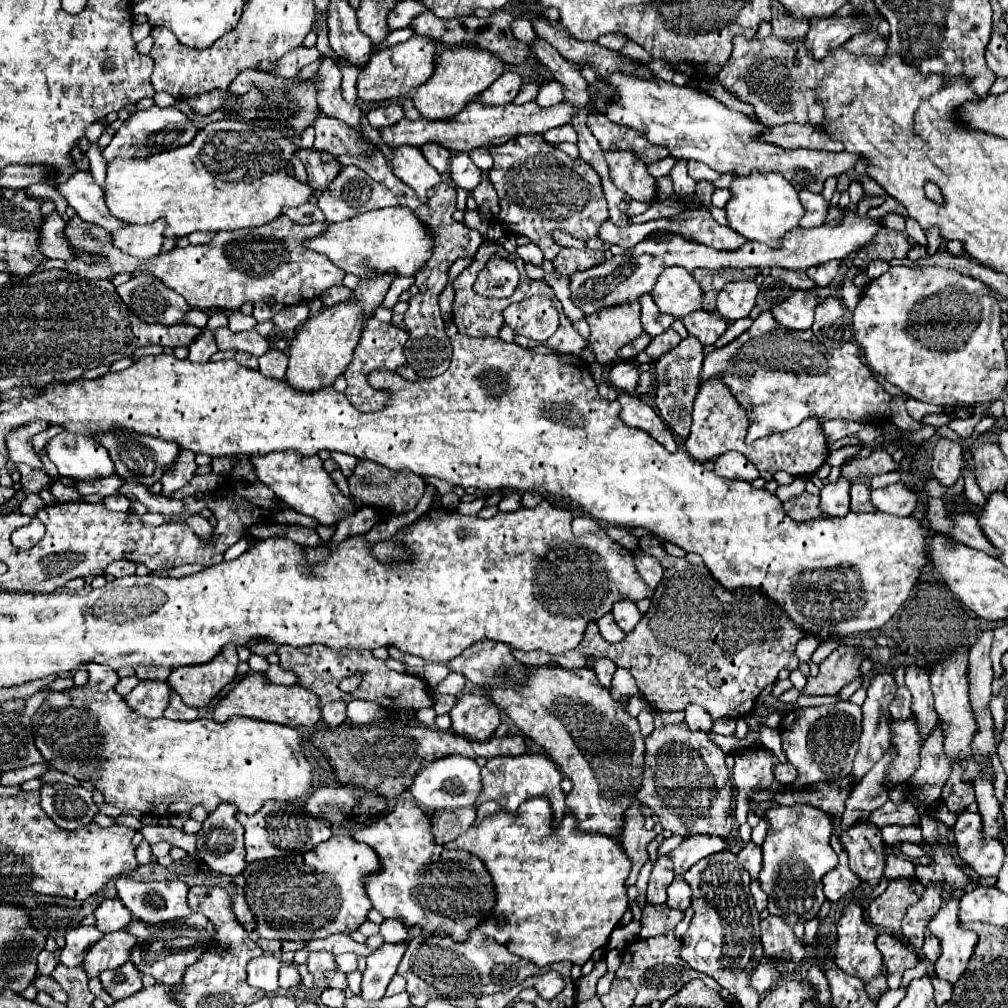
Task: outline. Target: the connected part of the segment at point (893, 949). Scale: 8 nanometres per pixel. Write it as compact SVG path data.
M879 933L877 949L883 953L883 963L887 967L887 985L889 989L899 989L901 977L907 969L913 969L919 963L915 951L905 947L891 933Z

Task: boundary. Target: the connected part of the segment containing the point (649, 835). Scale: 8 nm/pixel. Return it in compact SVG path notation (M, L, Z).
M633 799L625 813L625 829L623 829L623 849L631 861L631 873L625 885L631 885L637 881L639 869L647 861L647 845L655 839L655 831L647 831L643 827L643 815L641 815L641 803Z

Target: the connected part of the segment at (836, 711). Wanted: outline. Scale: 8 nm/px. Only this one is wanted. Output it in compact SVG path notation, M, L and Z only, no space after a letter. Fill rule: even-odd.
M837 701L833 705L805 707L783 715L781 739L783 751L791 765L797 769L797 779L793 789L809 787L819 781L835 781L837 777L847 777L853 769L853 757L859 747L861 735L861 707L849 701Z

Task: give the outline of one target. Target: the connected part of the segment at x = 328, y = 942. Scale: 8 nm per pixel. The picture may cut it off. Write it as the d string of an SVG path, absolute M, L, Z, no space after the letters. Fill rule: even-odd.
M337 933L337 935L327 935L325 939L313 939L313 941L307 941L303 949L295 951L295 959L293 959L293 963L295 963L295 965L305 963L307 957L309 957L313 951L327 951L327 953L331 953L331 955L341 955L341 953L353 951L353 953L363 955L363 957L367 957L367 955L371 953L365 945L355 943L349 935Z

